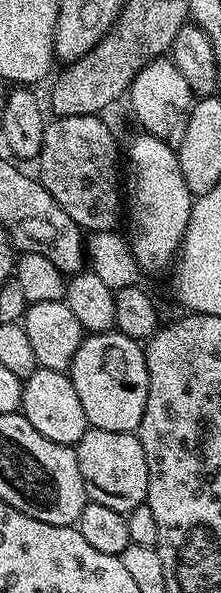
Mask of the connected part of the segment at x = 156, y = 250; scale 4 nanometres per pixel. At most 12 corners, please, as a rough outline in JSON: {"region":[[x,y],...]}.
{"region":[[161,136],[130,144],[128,232],[139,269],[177,257],[194,200]]}

